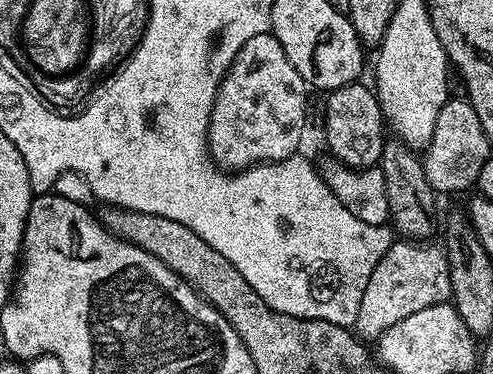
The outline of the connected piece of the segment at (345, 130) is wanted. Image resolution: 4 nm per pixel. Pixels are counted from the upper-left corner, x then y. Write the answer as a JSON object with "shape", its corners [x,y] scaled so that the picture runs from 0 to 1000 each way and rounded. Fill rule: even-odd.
{"shape":[[[738,219],[675,235],[657,278],[657,353],[665,361],[665,396],[680,425],[710,449],[751,449],[771,436],[783,372],[783,324],[761,243]]]}

